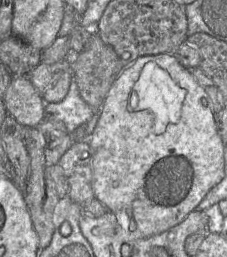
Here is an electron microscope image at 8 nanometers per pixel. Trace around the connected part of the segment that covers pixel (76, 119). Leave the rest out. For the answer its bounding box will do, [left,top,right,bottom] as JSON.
[44,77,94,134]

